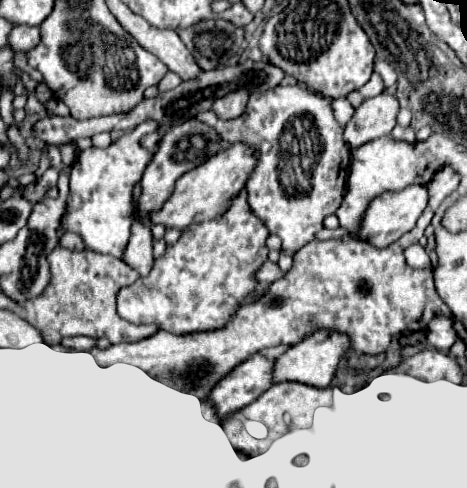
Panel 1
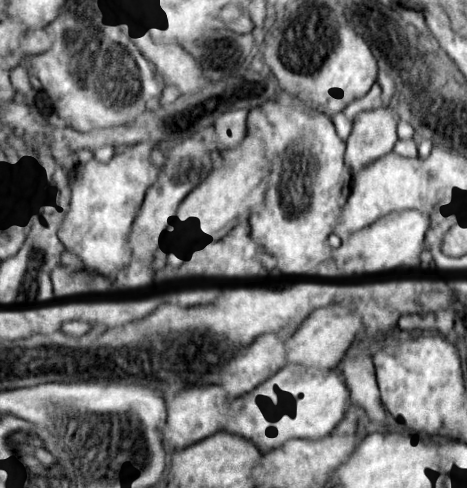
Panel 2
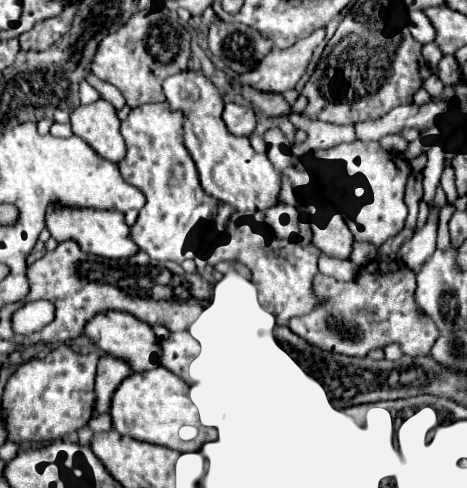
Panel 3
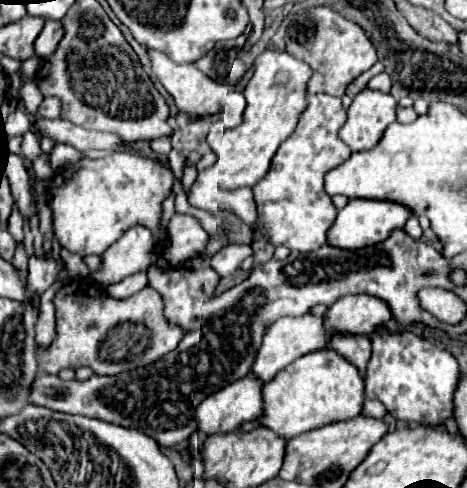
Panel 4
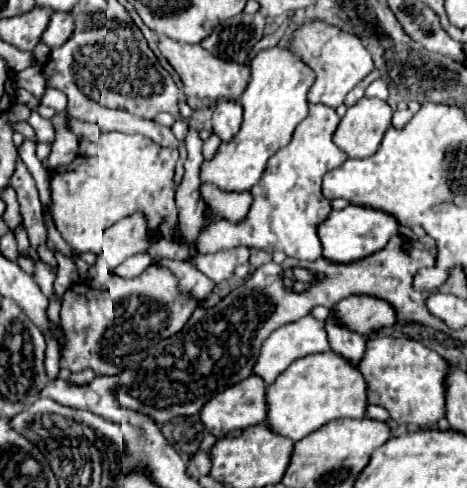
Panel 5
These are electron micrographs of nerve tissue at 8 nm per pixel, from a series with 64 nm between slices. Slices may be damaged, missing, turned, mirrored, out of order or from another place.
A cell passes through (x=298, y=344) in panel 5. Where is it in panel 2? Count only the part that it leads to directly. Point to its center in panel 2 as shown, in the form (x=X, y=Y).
(x=258, y=364)

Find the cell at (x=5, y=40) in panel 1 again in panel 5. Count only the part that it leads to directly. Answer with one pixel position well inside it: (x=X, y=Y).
(x=25, y=31)

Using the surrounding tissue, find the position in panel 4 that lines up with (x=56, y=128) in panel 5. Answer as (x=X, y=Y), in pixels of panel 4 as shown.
(x=53, y=133)

